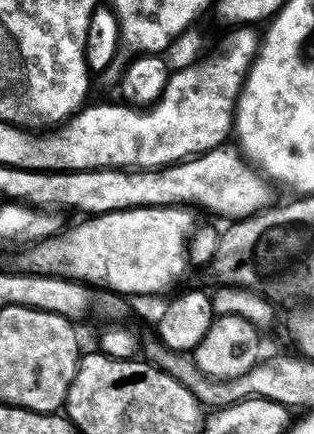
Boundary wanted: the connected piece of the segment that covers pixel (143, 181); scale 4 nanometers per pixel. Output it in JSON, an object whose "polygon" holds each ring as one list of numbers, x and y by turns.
{"polygon":[[220,147,203,156,149,173,138,170,19,172,17,188,22,199,36,210,68,204,71,208,88,212,88,217,98,218,111,212,132,212,135,208,174,208,201,204,221,216,228,216,228,221,234,222,264,211,263,195,268,185,264,177,232,148]]}

